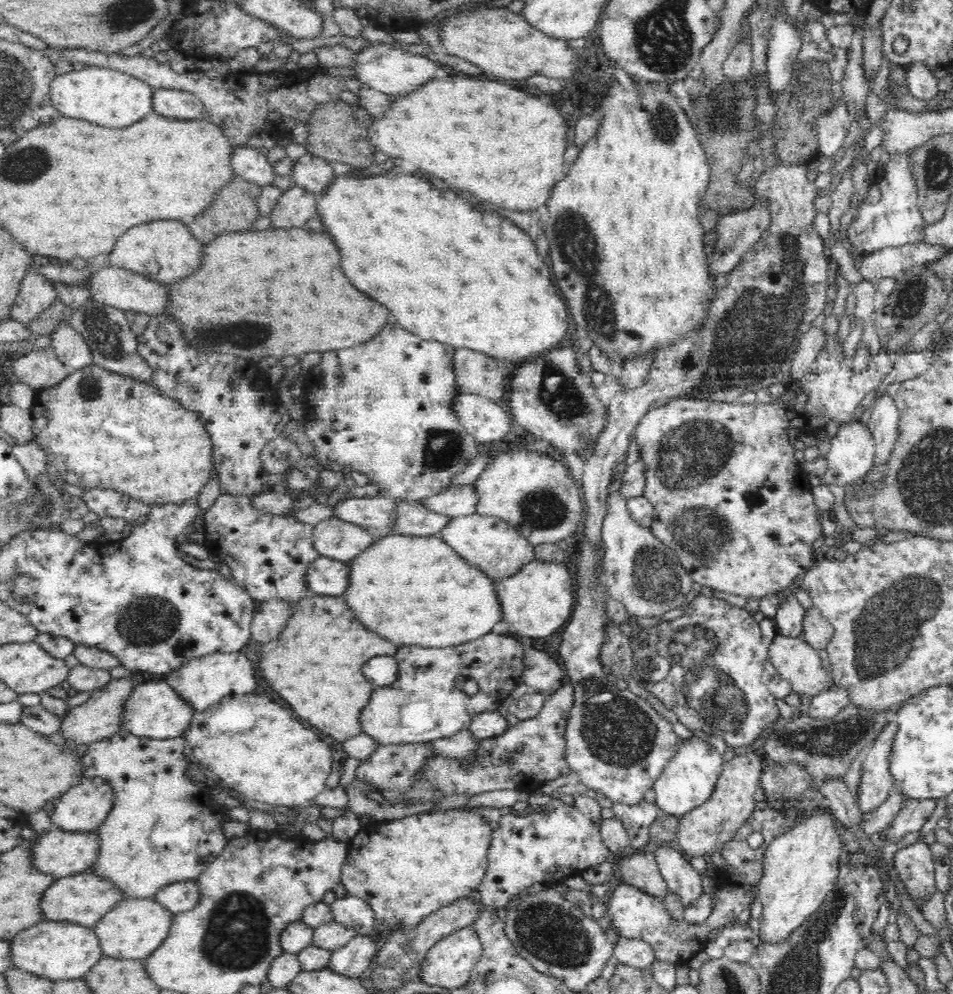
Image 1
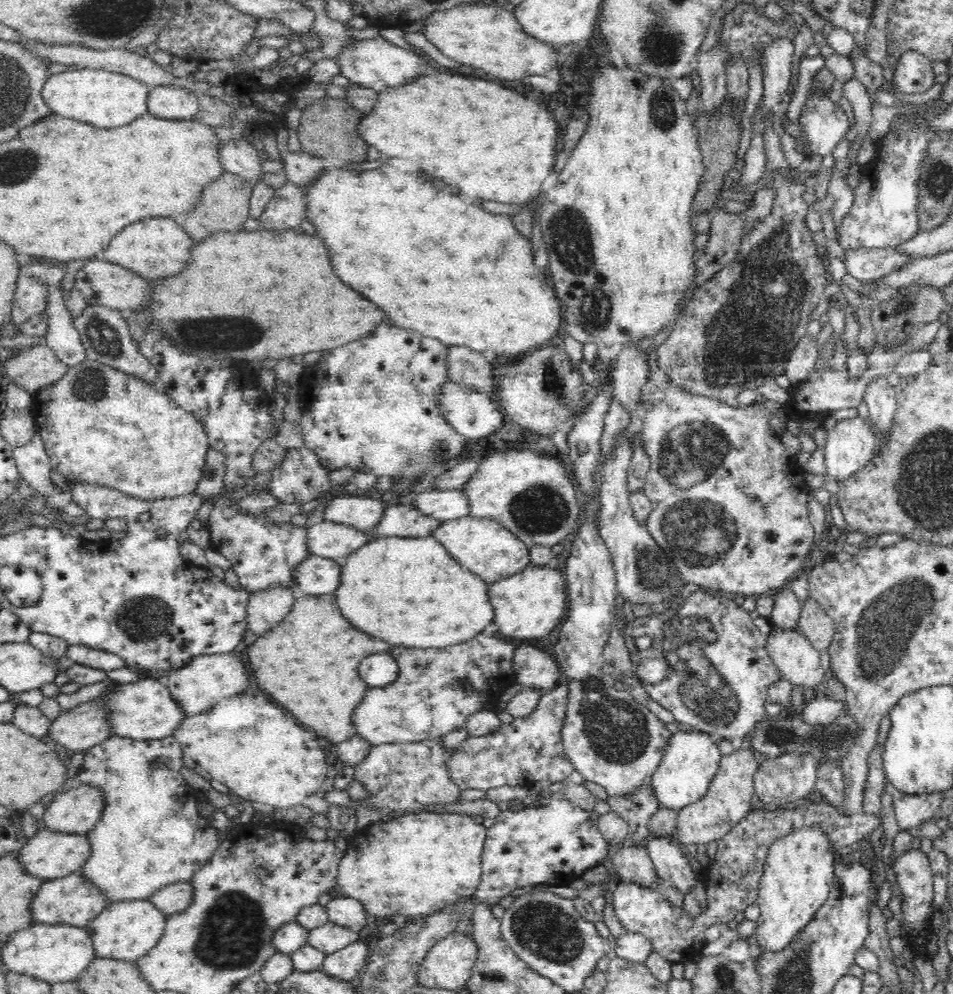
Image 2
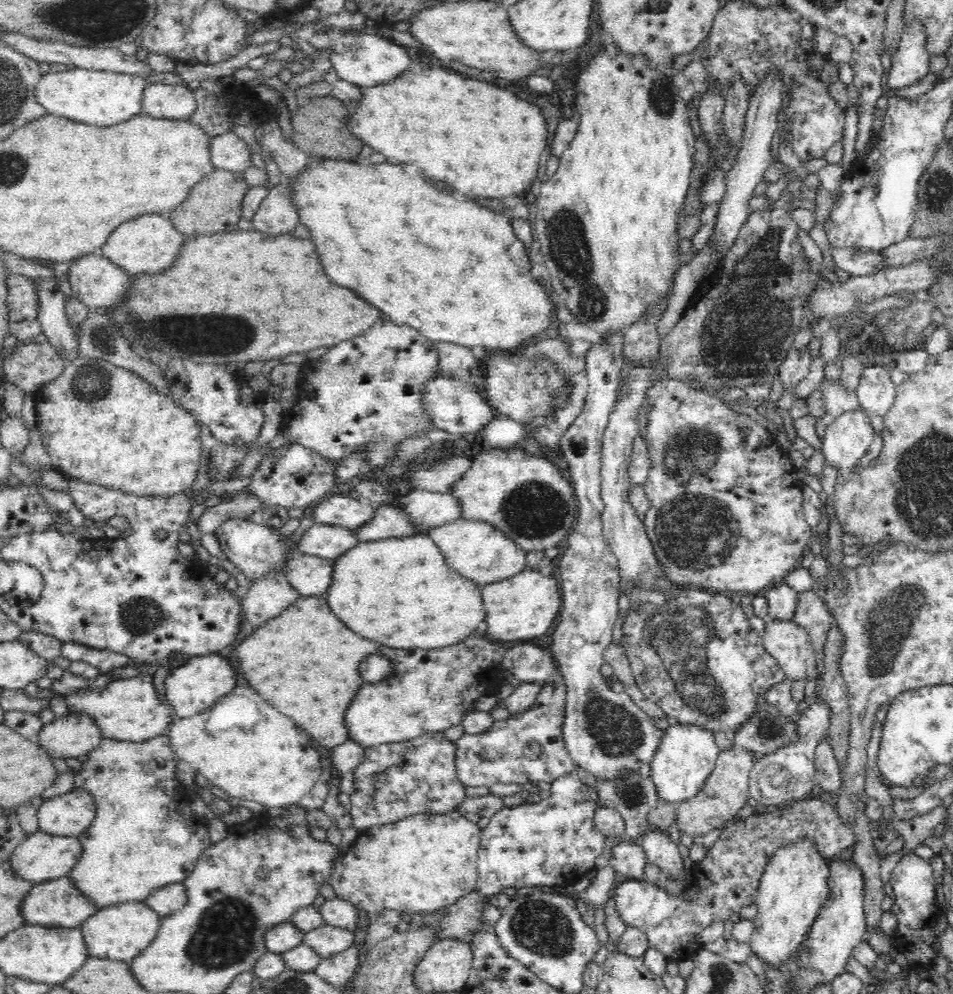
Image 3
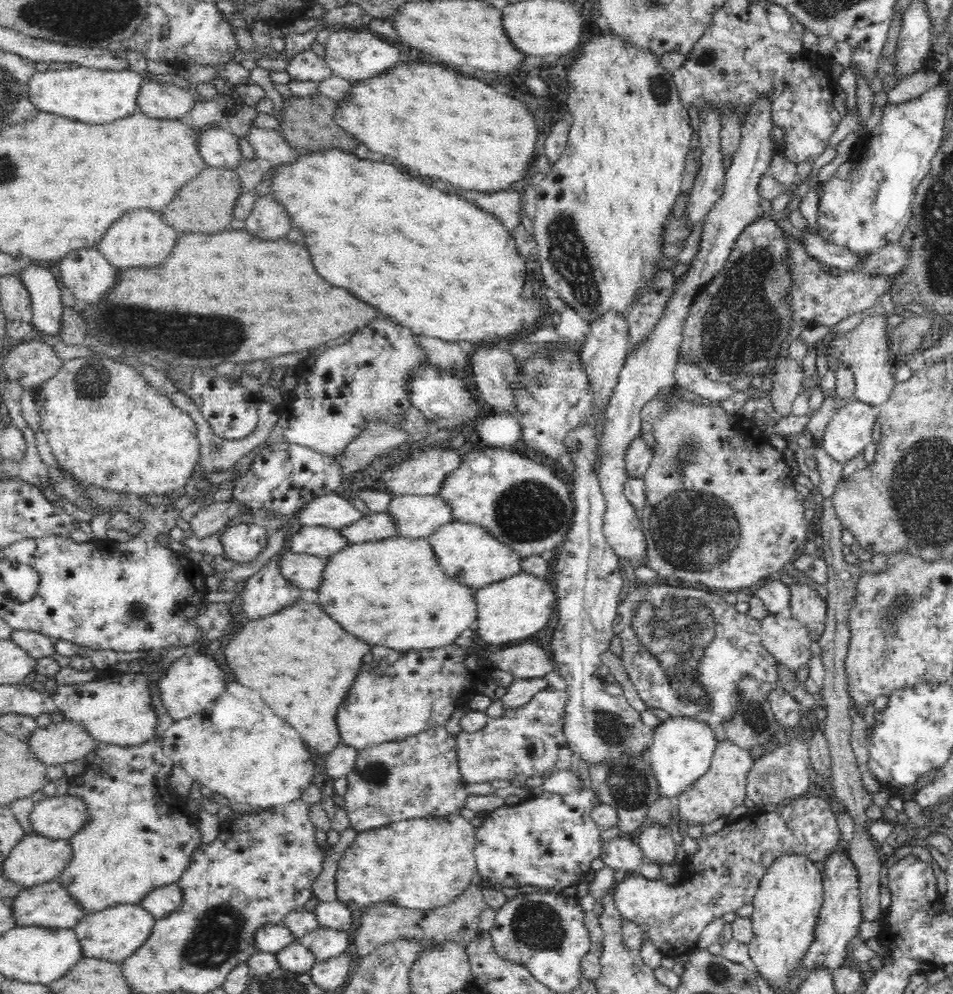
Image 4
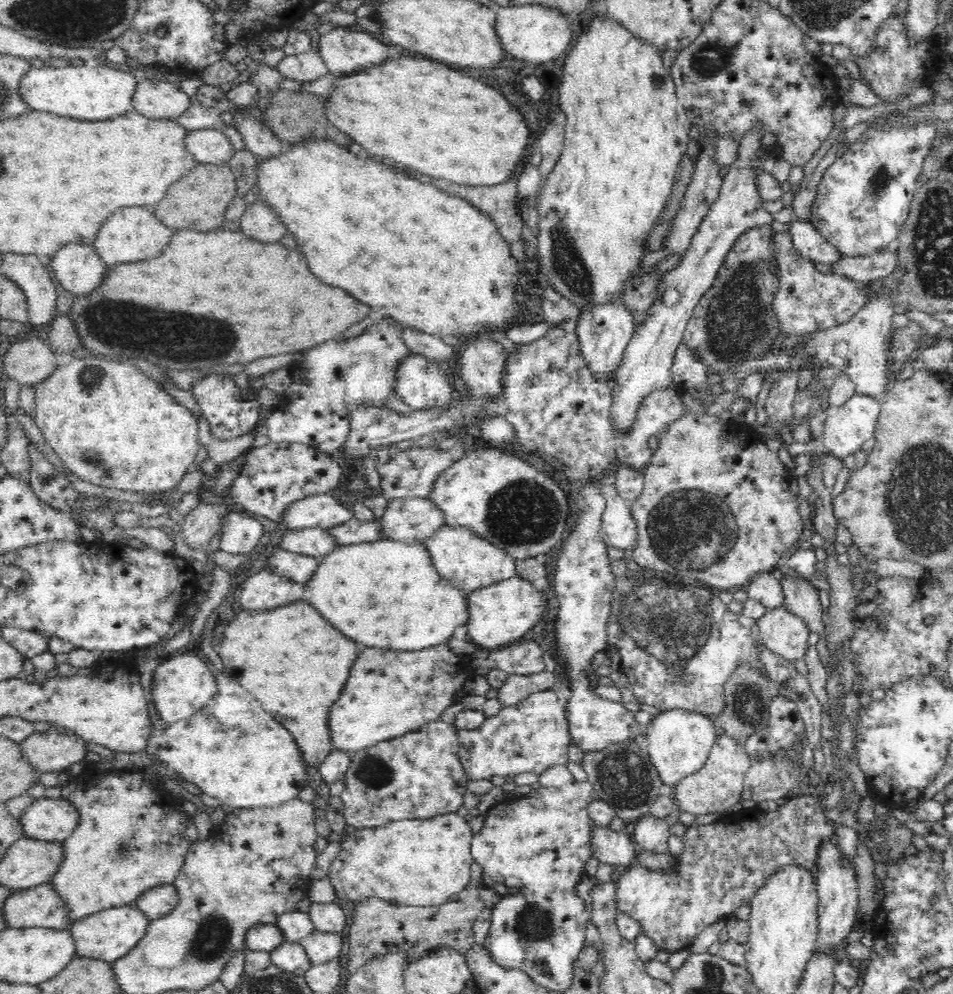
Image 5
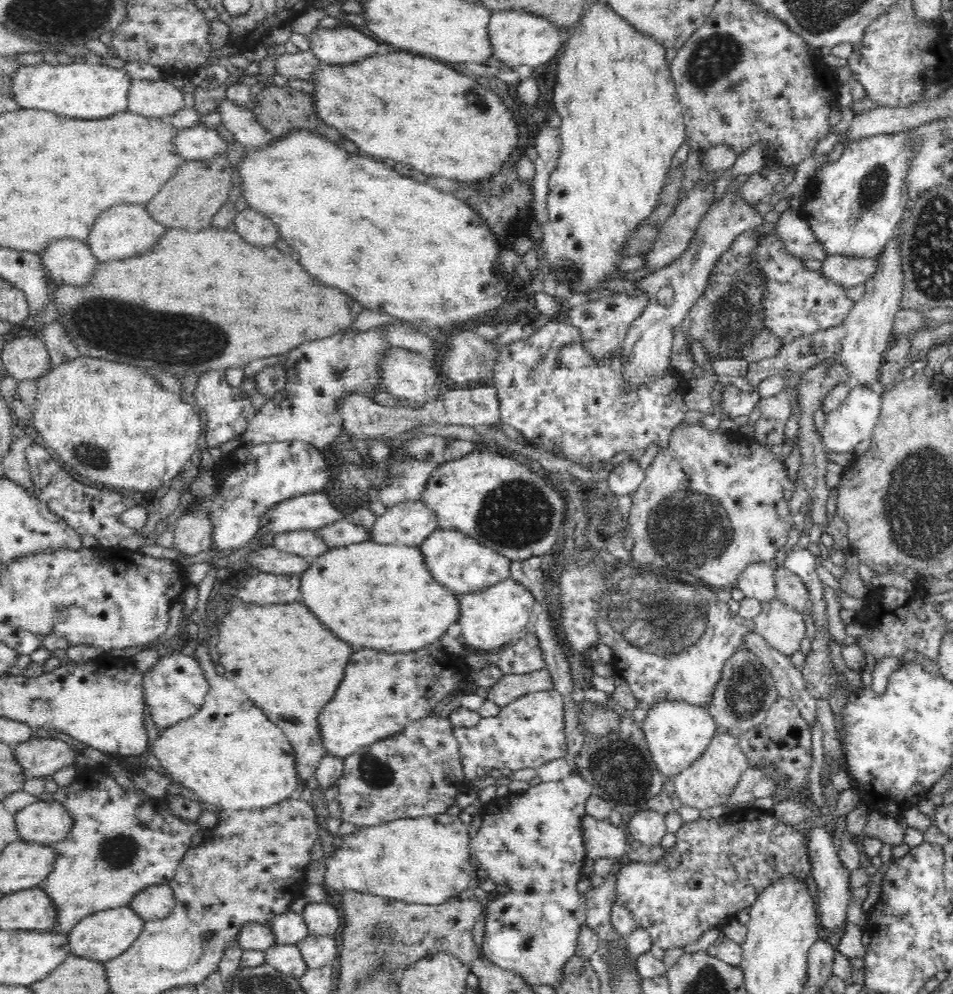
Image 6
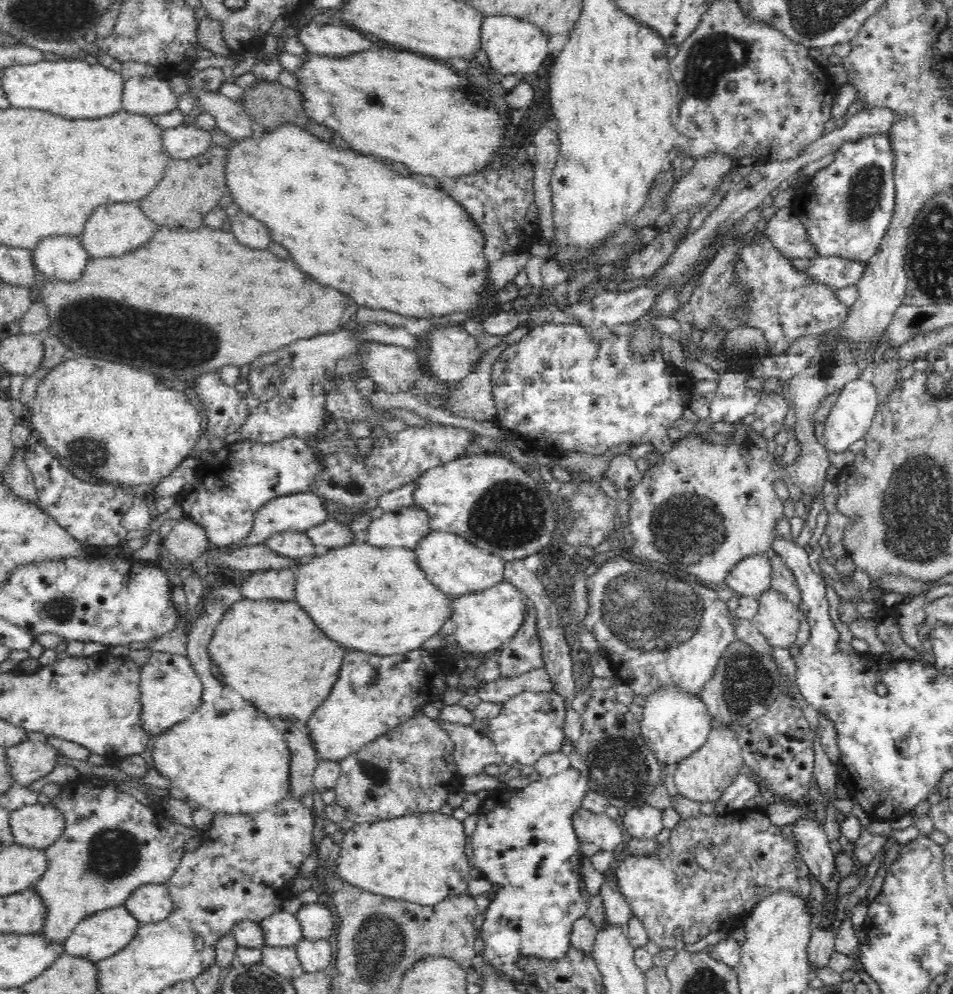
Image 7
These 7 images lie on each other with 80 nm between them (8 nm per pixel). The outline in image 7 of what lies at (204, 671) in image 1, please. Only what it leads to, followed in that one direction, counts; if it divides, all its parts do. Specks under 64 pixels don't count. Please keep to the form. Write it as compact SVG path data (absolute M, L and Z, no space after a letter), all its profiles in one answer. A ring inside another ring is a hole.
M153 652L148 662L141 667L140 688L143 705L142 727L153 736L186 720L202 705L204 683L187 656Z

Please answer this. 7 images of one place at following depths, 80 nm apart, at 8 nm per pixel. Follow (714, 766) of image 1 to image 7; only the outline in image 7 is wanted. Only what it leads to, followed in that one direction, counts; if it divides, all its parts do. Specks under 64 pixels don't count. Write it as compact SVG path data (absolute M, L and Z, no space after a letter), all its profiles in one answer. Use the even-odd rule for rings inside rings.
M673 686L660 688L658 692L646 698L646 704L643 706L641 733L662 768L677 768L684 758L690 758L698 748L704 746L713 727L712 716L700 697L679 692Z

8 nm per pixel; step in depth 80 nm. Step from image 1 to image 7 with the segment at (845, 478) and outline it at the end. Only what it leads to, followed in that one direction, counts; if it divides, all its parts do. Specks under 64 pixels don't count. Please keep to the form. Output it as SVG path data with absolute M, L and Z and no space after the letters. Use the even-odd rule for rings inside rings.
M861 376L845 384L836 406L832 408L832 411L824 422L825 429L823 431L824 438L822 441L829 452L844 452L854 442L862 440L866 436L866 432L870 430L879 406L878 393L870 377Z

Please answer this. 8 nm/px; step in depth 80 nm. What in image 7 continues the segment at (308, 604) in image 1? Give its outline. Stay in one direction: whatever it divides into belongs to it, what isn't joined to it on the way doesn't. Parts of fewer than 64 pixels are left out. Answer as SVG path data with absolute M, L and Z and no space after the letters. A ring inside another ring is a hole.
M241 599L221 619L208 653L212 664L224 672L226 682L230 682L230 686L234 686L234 690L238 690L248 702L254 702L258 710L266 712L286 739L292 753L288 797L301 800L310 794L314 791L313 774L319 760L308 720L330 696L340 676L346 648L330 640L294 600Z

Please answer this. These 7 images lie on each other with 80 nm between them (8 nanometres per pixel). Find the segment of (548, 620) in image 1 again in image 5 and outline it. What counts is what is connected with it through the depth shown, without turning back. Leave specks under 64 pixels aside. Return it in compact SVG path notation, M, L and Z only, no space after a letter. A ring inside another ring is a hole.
M516 575L494 585L473 590L468 596L470 604L470 621L466 624L468 634L477 648L488 650L527 638L530 630L544 620L548 610L548 596L540 592L531 580Z

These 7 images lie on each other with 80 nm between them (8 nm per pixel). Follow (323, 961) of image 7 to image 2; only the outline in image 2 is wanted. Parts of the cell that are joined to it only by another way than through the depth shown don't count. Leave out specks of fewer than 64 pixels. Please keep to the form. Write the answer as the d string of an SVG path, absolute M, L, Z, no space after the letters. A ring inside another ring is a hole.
M328 921L318 928L309 930L308 944L330 954L358 940L358 932Z

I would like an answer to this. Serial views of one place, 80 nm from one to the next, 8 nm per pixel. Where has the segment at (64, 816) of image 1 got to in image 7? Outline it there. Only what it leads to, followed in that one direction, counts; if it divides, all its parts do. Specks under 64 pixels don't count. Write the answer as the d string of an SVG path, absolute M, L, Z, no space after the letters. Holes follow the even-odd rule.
M52 802L36 803L10 812L10 825L16 844L47 850L64 834L66 817Z

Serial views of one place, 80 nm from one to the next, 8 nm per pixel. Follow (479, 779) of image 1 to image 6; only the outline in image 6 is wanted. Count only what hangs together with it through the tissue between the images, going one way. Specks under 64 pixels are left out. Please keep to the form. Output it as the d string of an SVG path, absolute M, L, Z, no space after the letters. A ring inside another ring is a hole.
M556 689L524 694L501 708L498 716L481 718L474 728L455 727L460 758L468 782L489 776L492 770L540 769L540 766L566 758L564 696Z

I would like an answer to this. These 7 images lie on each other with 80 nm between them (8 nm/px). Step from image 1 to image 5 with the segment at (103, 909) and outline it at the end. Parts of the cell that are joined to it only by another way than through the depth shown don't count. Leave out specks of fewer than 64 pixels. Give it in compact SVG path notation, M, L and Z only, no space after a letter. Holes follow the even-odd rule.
M50 883L18 889L4 902L4 917L8 927L46 927L69 930L72 922L70 907L60 891Z

